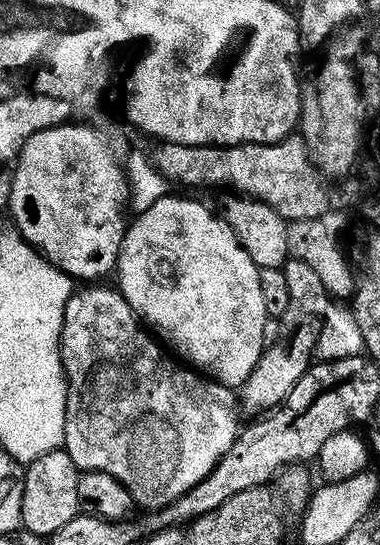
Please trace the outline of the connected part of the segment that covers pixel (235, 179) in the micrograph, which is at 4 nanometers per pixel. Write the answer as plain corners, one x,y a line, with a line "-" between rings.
293,134
288,138
274,143
246,142
236,146
205,146
184,145
180,142
165,142
159,145
160,152
156,154
158,170
174,183
180,182
184,186
232,186
233,191
247,197
257,198
276,208
287,221
298,219
316,219
325,217
329,212
332,198
330,194
331,179
322,165
319,164
318,154
301,134

